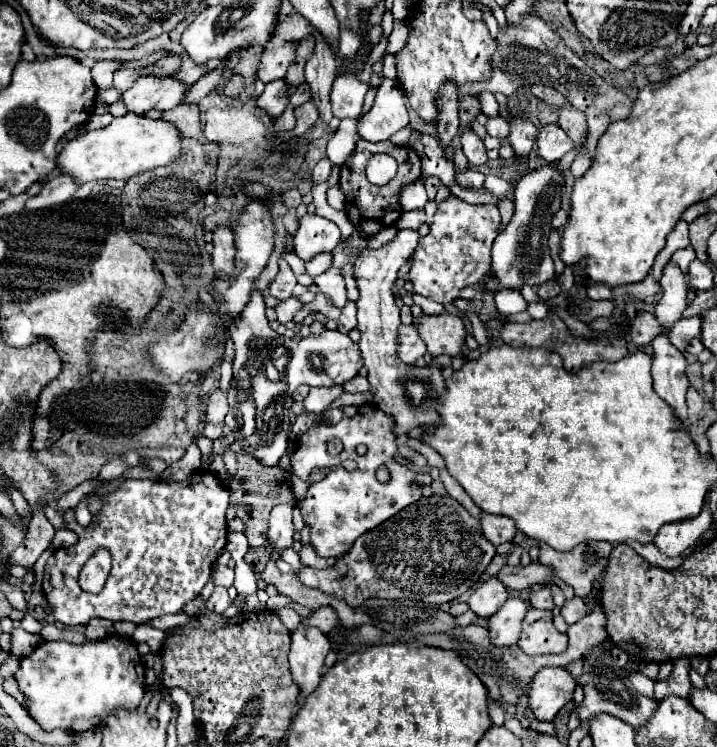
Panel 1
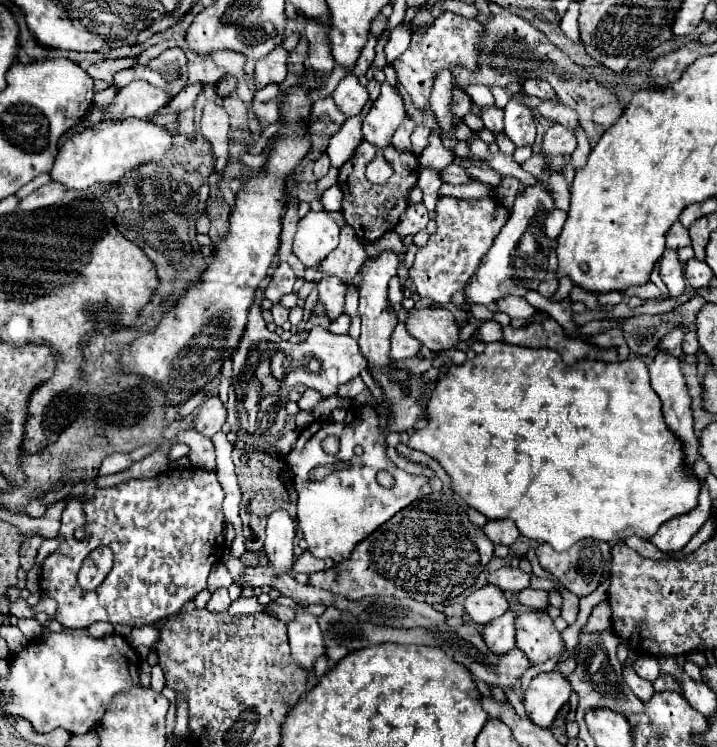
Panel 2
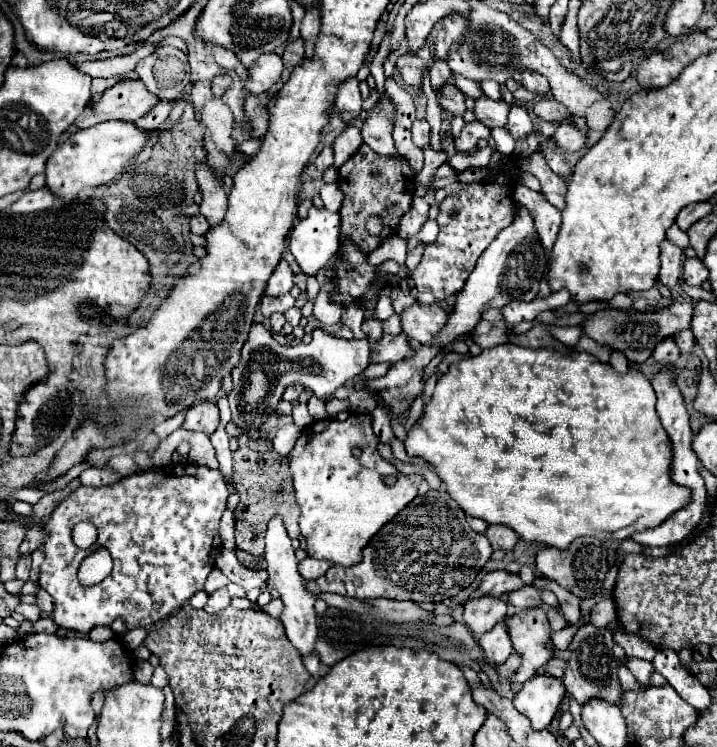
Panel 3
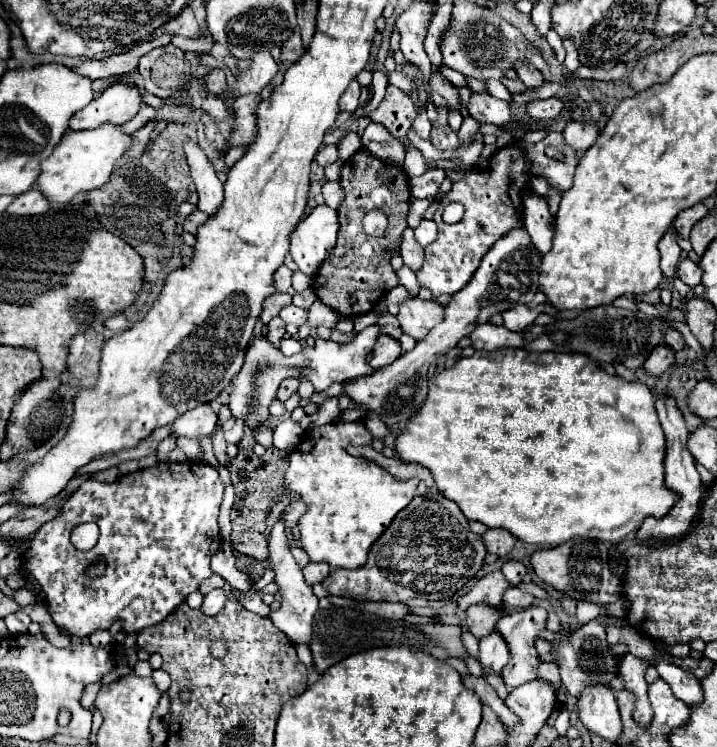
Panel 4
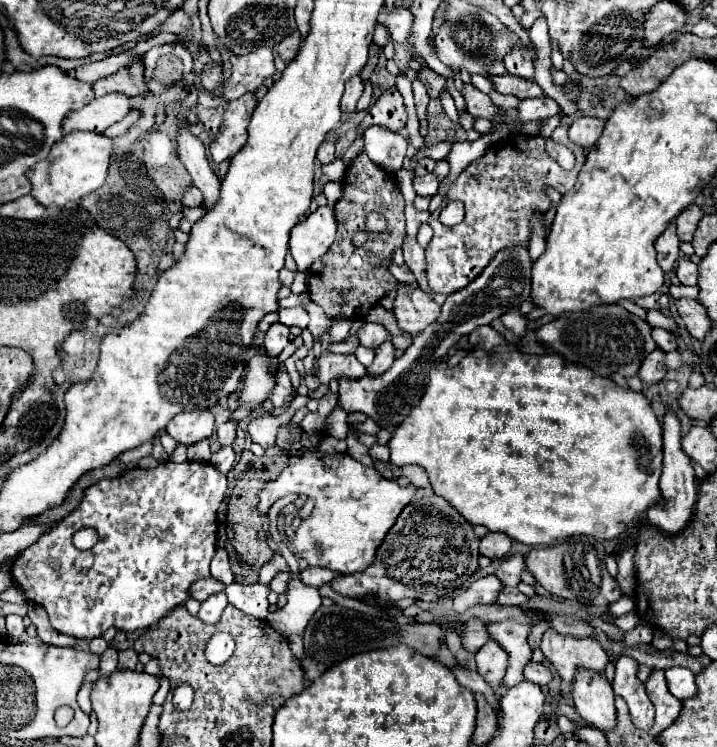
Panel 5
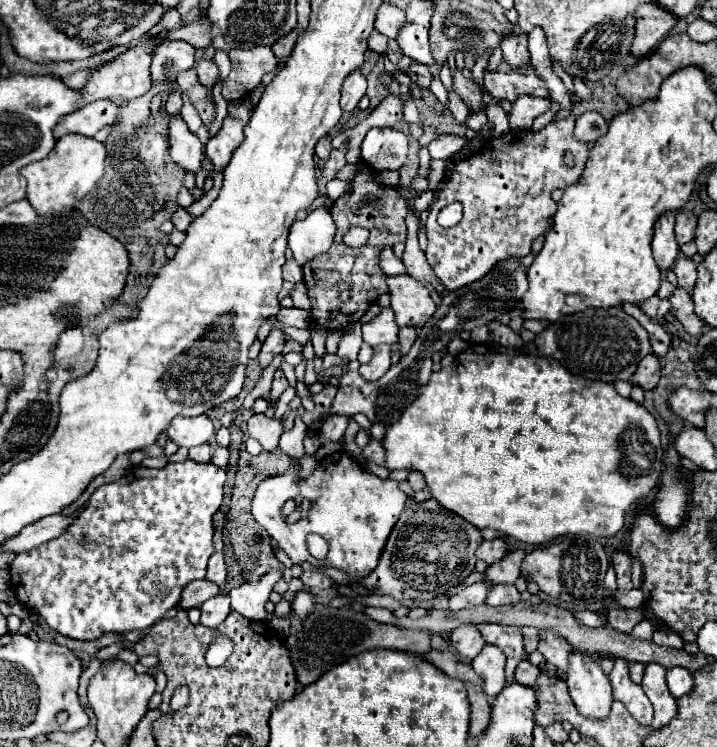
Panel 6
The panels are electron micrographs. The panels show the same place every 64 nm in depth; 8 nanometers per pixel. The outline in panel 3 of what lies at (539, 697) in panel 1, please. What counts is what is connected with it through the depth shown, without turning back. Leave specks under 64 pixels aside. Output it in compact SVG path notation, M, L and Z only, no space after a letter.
M536 676L528 680L518 694L514 694L512 704L530 720L532 730L544 730L552 722L564 696L566 688L558 678Z

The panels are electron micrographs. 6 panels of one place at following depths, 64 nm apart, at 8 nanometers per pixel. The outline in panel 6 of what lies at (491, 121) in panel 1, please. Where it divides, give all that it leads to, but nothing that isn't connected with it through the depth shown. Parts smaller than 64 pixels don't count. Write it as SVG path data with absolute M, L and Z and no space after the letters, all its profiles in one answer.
M460 70L452 72L452 82L454 82L454 92L464 100L464 104L470 110L486 110L486 106L482 104L480 88L472 80L466 80Z

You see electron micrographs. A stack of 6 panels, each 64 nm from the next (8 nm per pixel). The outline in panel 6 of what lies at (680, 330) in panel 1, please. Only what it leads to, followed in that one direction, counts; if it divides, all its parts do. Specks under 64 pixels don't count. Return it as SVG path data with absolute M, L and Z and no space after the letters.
M648 354L644 360L640 360L636 374L632 376L632 384L640 386L642 390L652 390L660 380L660 360L654 354Z

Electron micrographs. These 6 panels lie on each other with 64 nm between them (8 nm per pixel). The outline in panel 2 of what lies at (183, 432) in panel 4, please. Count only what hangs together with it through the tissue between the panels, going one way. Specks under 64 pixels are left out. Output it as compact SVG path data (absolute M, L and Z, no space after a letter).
M218 396L206 398L200 404L198 412L190 420L192 428L198 430L198 432L202 432L208 438L214 436L222 428L224 422L226 422L226 410L224 410L224 406L222 406L222 402L220 402Z

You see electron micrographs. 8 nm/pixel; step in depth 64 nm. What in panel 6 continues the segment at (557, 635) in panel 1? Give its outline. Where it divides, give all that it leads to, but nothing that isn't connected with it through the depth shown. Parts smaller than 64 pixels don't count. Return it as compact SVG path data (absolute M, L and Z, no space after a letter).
M480 624L480 634L484 636L486 644L498 646L506 656L506 680L514 682L514 668L520 660L526 658L522 632L518 626L504 626L504 624Z

